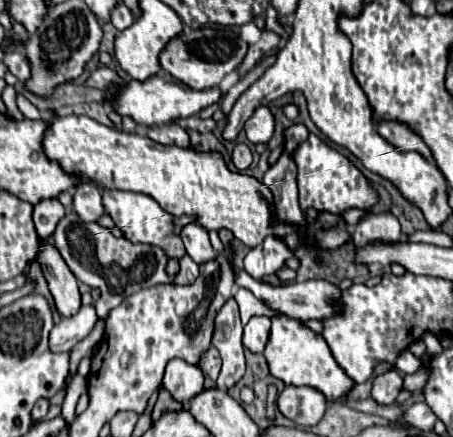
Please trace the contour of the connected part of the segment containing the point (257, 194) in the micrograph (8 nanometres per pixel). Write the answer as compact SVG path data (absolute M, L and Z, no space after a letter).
M48 110L48 114L50 126L42 138L42 150L66 174L88 180L100 190L116 188L148 194L168 214L176 218L182 214L196 216L196 222L206 230L228 228L250 248L270 235L282 238L290 250L302 247L298 226L274 220L270 190L244 172L230 172L218 152L164 146L146 136L108 128L88 116L58 116L54 110Z

